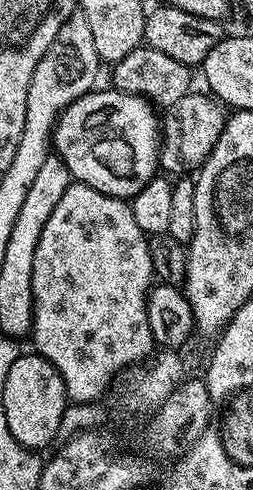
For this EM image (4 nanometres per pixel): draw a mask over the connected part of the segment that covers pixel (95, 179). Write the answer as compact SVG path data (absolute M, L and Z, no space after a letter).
M92 89L88 95L82 95L59 114L55 123L53 151L68 166L74 182L89 185L101 193L112 195L114 199L127 201L141 193L141 189L145 189L147 182L156 178L160 170L161 119L150 99L114 89L99 90Z

